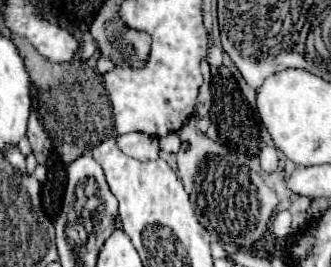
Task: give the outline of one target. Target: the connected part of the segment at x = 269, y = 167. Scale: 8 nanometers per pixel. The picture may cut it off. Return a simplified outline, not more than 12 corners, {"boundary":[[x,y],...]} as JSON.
{"boundary":[[263,147],[259,153],[265,173],[277,171],[277,149]]}

